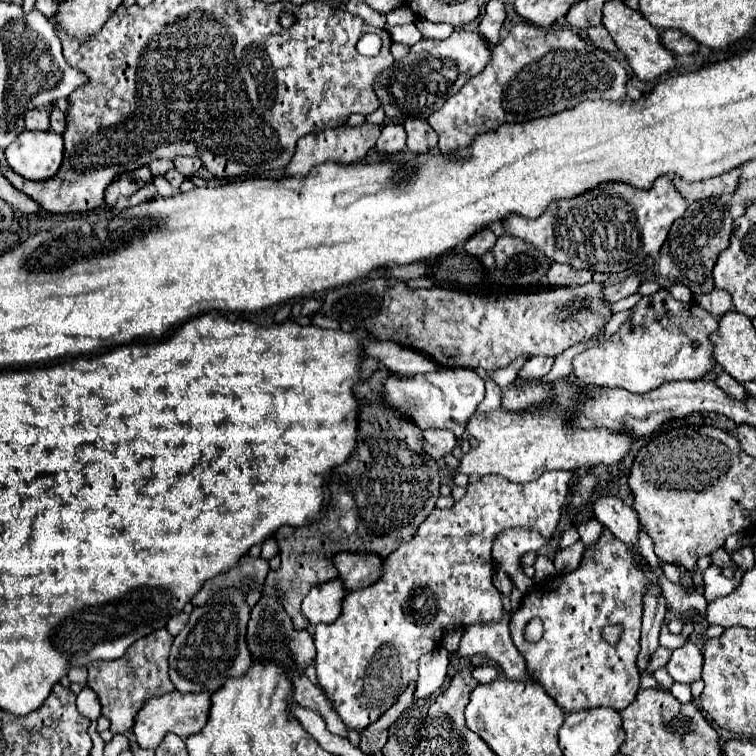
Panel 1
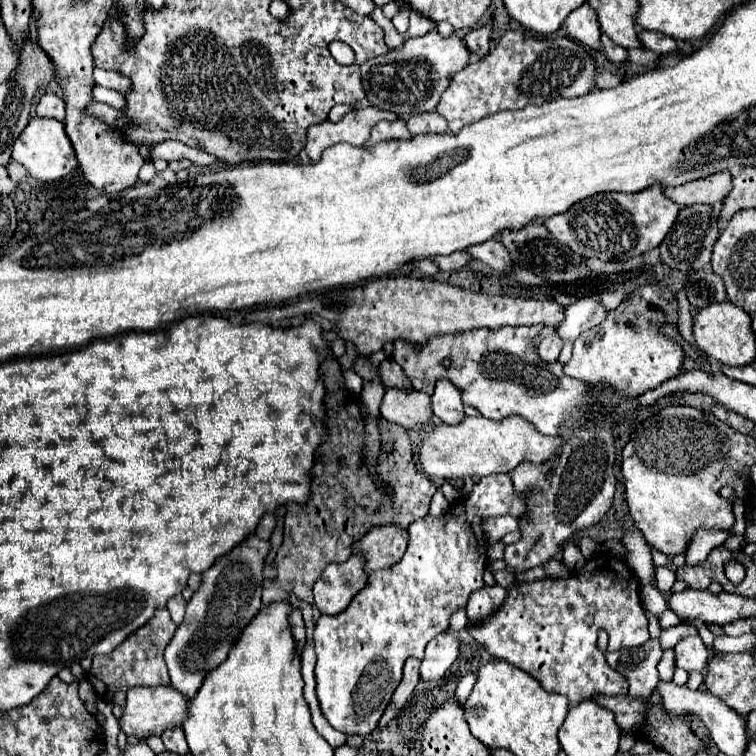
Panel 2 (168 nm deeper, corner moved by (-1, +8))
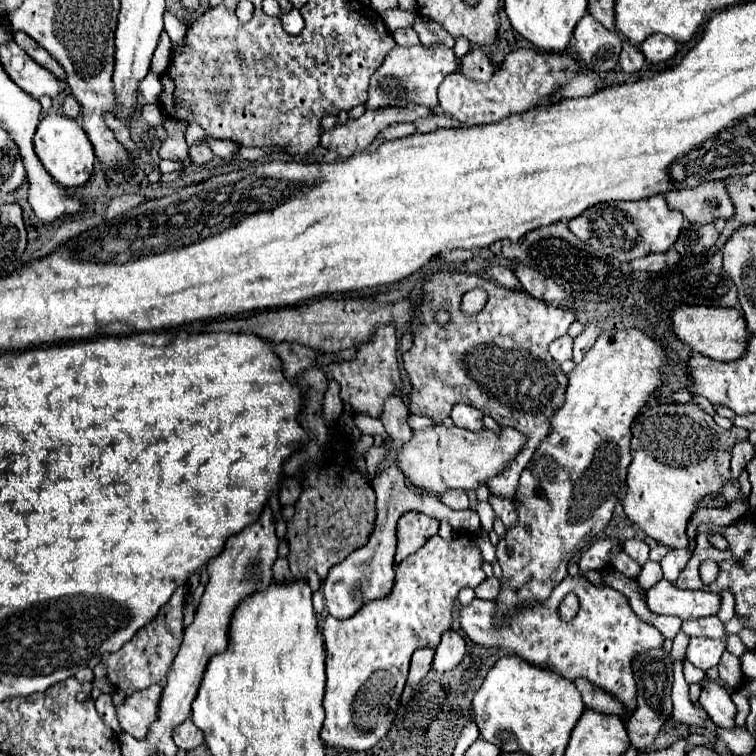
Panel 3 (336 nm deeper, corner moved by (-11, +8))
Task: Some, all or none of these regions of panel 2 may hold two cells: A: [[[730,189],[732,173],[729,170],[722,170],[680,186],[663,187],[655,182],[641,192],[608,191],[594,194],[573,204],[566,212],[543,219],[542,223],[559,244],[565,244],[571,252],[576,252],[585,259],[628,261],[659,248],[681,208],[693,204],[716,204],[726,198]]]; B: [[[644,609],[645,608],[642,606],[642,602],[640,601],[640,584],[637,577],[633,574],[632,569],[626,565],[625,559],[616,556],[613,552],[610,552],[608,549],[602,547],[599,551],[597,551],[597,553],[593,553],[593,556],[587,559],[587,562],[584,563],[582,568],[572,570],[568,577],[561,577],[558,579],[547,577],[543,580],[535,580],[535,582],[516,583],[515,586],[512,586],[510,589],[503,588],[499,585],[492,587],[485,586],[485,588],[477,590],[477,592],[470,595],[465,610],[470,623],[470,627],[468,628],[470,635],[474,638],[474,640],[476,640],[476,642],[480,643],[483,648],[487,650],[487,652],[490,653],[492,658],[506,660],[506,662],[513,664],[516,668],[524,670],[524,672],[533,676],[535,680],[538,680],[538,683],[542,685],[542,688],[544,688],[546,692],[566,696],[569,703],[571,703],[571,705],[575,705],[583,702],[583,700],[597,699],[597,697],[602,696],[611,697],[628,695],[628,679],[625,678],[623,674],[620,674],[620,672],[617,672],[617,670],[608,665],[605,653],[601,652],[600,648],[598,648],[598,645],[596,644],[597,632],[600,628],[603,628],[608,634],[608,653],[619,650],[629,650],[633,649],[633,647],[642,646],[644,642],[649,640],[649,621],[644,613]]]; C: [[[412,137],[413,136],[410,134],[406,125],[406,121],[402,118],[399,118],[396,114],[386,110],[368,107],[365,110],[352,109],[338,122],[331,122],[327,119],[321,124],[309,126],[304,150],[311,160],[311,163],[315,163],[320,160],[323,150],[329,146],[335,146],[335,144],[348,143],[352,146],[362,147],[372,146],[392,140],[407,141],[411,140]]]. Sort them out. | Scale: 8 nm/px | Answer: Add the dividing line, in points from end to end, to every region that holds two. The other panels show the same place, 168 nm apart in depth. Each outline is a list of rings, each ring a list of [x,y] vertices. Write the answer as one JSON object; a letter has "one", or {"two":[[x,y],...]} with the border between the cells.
{"A":{"two":[[664,187],[664,194],[681,207]]},"B":{"two":[[507,589],[507,595],[497,610],[481,622],[470,624]]},"C":{"two":[[397,118],[380,120],[370,130],[369,138],[366,142],[367,145]]}}

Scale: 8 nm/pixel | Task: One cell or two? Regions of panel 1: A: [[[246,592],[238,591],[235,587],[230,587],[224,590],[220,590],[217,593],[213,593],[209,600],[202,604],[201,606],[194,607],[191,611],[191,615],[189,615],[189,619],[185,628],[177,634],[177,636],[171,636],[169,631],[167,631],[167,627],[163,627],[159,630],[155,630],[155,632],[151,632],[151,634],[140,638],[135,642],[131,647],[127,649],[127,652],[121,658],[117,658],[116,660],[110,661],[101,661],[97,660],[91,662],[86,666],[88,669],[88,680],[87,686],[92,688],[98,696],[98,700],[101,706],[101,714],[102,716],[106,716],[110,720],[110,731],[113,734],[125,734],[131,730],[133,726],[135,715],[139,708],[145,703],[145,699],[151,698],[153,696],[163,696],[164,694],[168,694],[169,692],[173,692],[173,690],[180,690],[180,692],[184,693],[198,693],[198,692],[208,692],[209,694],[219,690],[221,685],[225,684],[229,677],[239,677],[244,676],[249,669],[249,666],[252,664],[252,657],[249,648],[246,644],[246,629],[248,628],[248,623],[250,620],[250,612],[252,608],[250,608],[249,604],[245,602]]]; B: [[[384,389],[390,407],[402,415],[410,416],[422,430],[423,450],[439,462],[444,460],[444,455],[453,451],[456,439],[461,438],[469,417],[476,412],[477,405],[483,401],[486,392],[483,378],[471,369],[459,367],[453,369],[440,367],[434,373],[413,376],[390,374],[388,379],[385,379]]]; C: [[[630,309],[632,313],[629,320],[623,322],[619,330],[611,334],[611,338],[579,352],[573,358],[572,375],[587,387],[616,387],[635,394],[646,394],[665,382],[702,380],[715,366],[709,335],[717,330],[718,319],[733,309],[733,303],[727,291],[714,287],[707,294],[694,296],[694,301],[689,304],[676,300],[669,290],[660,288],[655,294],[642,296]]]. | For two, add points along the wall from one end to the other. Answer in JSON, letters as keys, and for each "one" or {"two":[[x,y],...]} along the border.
{"A":{"two":[[174,637],[169,648],[167,673],[168,678],[176,688]]},"B":{"two":[[422,431],[428,427],[448,429],[456,438]]},"C":{"two":[[693,301],[706,310],[718,318]]}}

